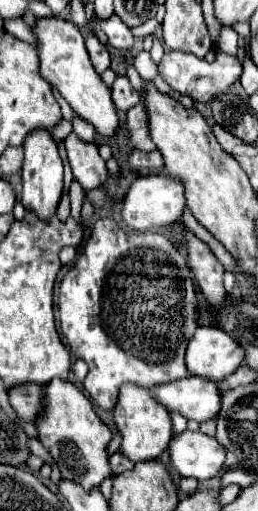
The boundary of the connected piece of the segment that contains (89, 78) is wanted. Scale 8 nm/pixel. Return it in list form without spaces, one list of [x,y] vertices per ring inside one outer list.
[[[51,18],[51,20],[39,20],[33,32],[37,36],[35,48],[41,60],[41,74],[49,80],[51,86],[55,86],[61,92],[61,96],[69,102],[73,112],[85,122],[89,122],[99,136],[113,138],[119,126],[117,108],[111,100],[111,88],[101,80],[101,76],[95,72],[89,60],[81,30],[69,20]]]

